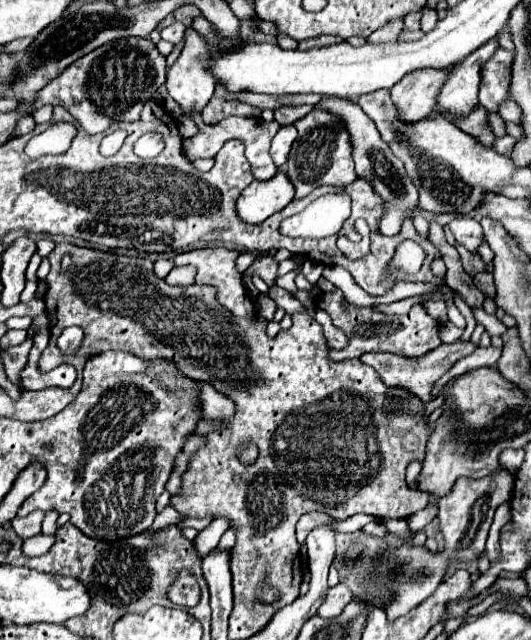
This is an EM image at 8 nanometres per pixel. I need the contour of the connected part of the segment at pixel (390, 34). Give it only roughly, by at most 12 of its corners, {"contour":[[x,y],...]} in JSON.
{"contour":[[402,20],[388,22],[368,36],[370,44],[398,42]]}

